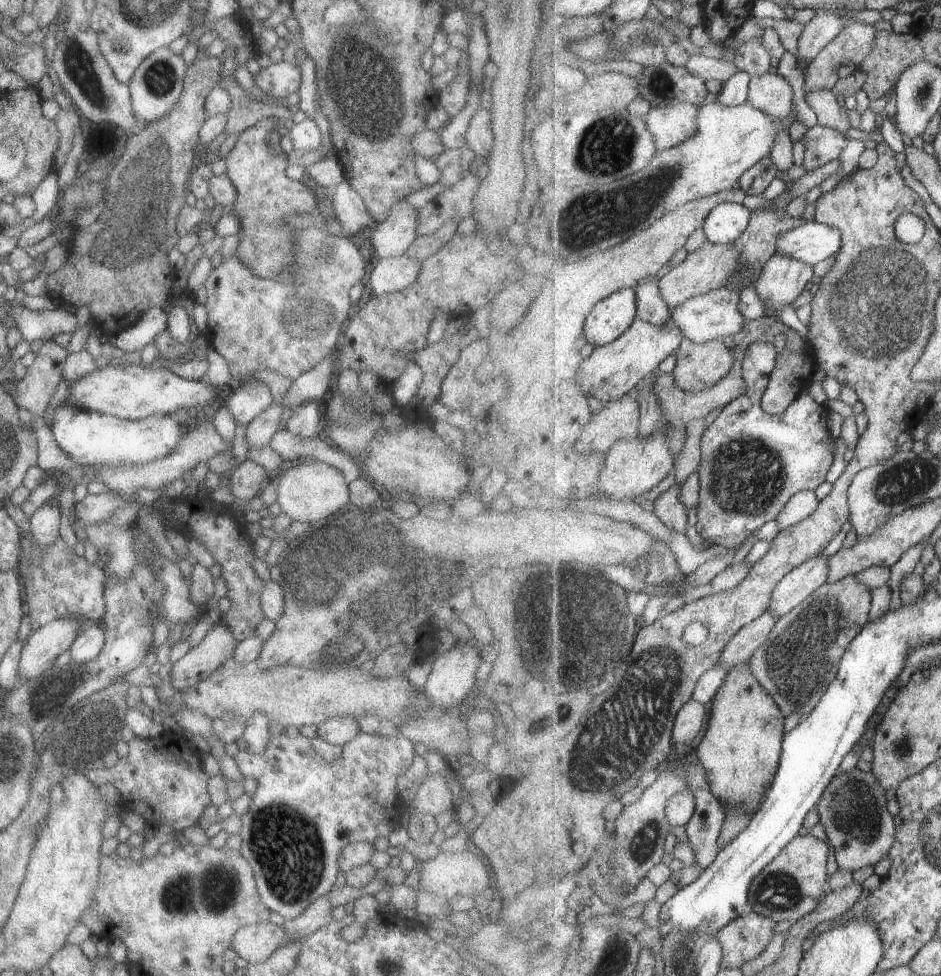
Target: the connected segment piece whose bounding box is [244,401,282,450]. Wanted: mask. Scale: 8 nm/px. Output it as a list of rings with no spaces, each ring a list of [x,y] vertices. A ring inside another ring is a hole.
[[[274,401],[263,412],[244,425],[244,437],[249,449],[265,446],[271,435],[279,430],[279,416],[282,406]]]

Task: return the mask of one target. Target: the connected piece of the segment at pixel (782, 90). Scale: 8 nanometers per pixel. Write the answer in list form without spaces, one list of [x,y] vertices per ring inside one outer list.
[[[778,74],[753,76],[748,101],[777,122],[787,122],[793,116],[793,88]]]

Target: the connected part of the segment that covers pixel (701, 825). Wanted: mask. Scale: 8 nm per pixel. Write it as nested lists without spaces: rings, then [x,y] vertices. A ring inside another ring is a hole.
[[[709,789],[693,792],[696,797],[697,811],[686,825],[686,833],[688,843],[691,842],[695,850],[697,866],[701,866],[701,869],[705,871],[723,849],[718,841],[728,814],[725,805]]]

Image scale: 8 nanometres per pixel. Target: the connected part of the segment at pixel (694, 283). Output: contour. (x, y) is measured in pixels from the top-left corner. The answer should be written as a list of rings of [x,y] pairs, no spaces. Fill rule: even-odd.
[[[706,241],[700,249],[689,253],[681,264],[674,266],[669,274],[659,280],[661,296],[669,309],[673,311],[679,304],[691,298],[727,287],[729,278],[741,272],[743,268],[745,266],[741,264],[741,252],[733,243],[723,245]]]

